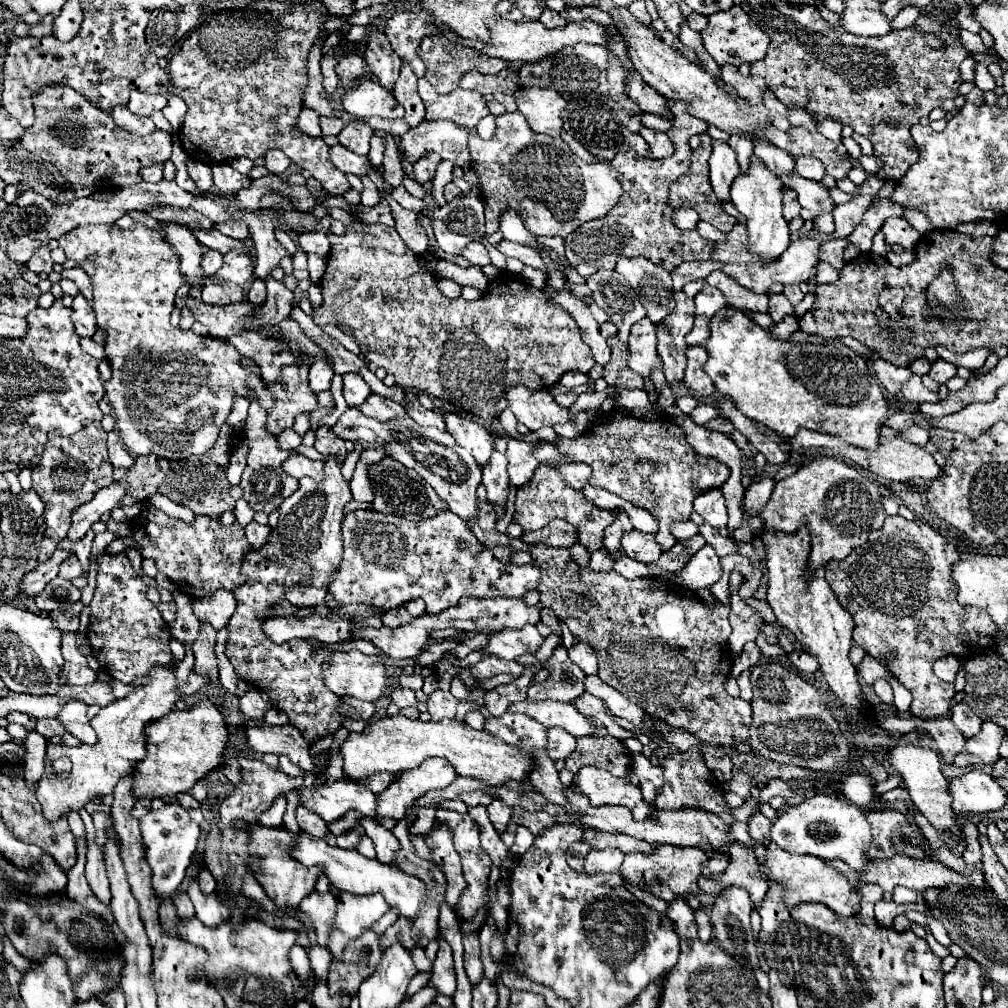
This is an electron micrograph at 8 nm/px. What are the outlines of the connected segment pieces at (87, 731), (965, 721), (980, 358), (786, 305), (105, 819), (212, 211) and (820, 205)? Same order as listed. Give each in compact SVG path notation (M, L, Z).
M81 700L67 702L61 708L61 712L57 714L57 718L67 728L67 732L71 732L83 744L95 744L97 742L97 736L95 736L91 724L89 724L89 718L87 718L87 704L85 702L81 702Z
M957 702L951 706L951 720L965 734L965 738L971 738L981 730L981 718L975 716L965 702Z
M935 346L935 350L943 360L947 360L947 362L951 362L955 366L963 366L963 368L967 368L971 372L979 370L985 364L987 356L989 356L987 350L971 350L971 352L965 352L965 354L953 354L953 352L949 352L949 350L941 348L941 346Z
M769 294L769 316L773 318L773 322L779 322L785 316L791 316L793 312L795 308L785 298L785 294Z
M97 812L93 814L93 822L97 828L97 844L103 848L105 844L105 828L111 828L111 816L105 812Z
M197 198L193 204L191 204L197 212L201 212L203 216L207 216L211 222L227 222L229 218L225 216L225 210L219 208L219 204L215 204L213 200L207 200L207 198Z
M791 174L791 176L783 176L781 178L783 186L793 188L799 194L799 204L807 210L811 210L813 214L821 214L821 212L831 212L833 210L833 200L829 198L827 188L821 182L813 182L813 180L805 180L799 174Z

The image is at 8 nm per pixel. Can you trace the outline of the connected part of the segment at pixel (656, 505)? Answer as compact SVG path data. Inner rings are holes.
M619 336L607 338L607 344L611 348L611 360L605 366L603 378L609 386L615 386L615 392L609 394L609 398L613 400L613 410L607 414L599 414L585 434L573 440L561 438L557 446L561 454L571 458L573 462L585 462L591 466L591 486L605 488L635 506L643 506L659 526L659 530L655 532L657 544L661 544L663 550L669 550L677 542L675 536L669 532L669 526L673 522L689 520L695 496L713 486L719 488L729 478L729 468L725 464L711 464L713 458L701 458L687 444L683 428L671 416L661 414L659 418L645 420L633 416L627 408L617 404L617 396L621 390L645 388L645 378L627 368L629 346L623 344Z

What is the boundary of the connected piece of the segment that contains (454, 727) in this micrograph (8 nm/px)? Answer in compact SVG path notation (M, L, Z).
M397 714L385 716L381 720L371 720L363 732L349 732L345 742L339 746L339 754L343 758L343 772L351 780L365 780L377 772L393 774L399 770L417 768L433 756L449 760L459 776L481 778L491 786L501 786L509 778L523 780L531 770L529 754L505 744L501 738L485 730L479 732L463 722L449 718L441 722L421 722Z

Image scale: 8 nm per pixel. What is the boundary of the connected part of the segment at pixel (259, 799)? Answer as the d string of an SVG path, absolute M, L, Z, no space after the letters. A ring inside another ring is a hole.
M239 758L239 764L241 764L241 770L243 770L243 786L235 788L219 804L219 822L217 822L219 830L225 830L227 826L231 826L231 820L247 820L251 826L255 826L257 820L259 820L259 816L273 806L273 800L277 798L277 794L289 792L293 788L301 788L303 786L303 780L291 778L291 776L283 774L279 768L269 768L261 760Z

